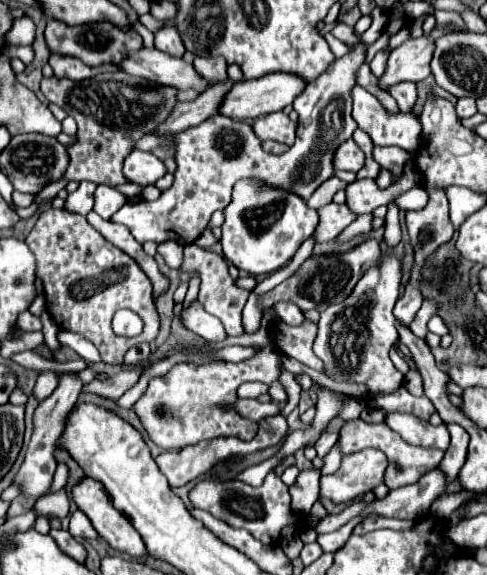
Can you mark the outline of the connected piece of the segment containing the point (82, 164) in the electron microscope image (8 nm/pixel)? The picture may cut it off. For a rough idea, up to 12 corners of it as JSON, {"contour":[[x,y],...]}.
{"contour":[[101,73],[41,81],[77,121],[65,179],[121,185],[177,89]]}

